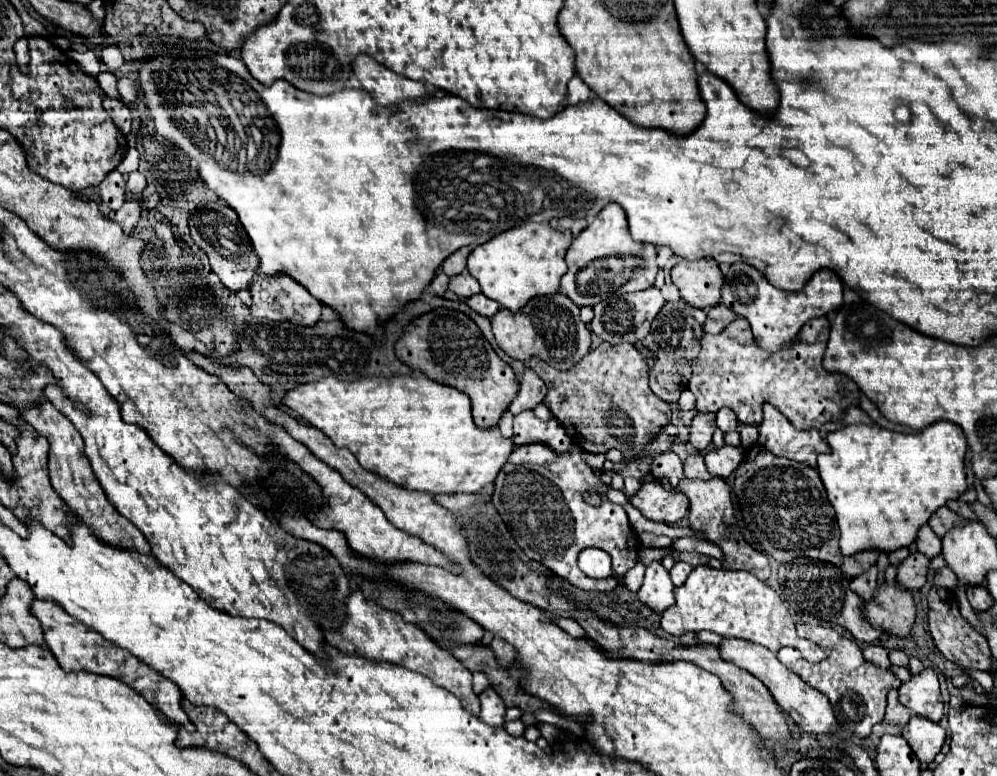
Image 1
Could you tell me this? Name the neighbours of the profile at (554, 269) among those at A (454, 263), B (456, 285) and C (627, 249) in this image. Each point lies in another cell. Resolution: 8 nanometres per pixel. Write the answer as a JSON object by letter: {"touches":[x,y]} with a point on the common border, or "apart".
{"A":{"touches":[467,258]},"B":{"touches":[475,279]},"C":{"touches":[565,263]}}

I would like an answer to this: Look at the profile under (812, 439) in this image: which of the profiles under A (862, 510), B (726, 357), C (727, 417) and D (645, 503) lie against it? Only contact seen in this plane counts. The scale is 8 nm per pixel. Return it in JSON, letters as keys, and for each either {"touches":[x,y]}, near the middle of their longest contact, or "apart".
{"A":{"touches":[823,453]},"B":{"touches":[784,416]},"C":"apart","D":"apart"}

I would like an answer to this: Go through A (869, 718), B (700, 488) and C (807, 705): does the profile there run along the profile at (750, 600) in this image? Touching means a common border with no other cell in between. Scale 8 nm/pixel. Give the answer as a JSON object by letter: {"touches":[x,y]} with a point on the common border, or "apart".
{"A":{"touches":[800,651]},"B":{"touches":[747,571]},"C":{"touches":[751,642]}}

